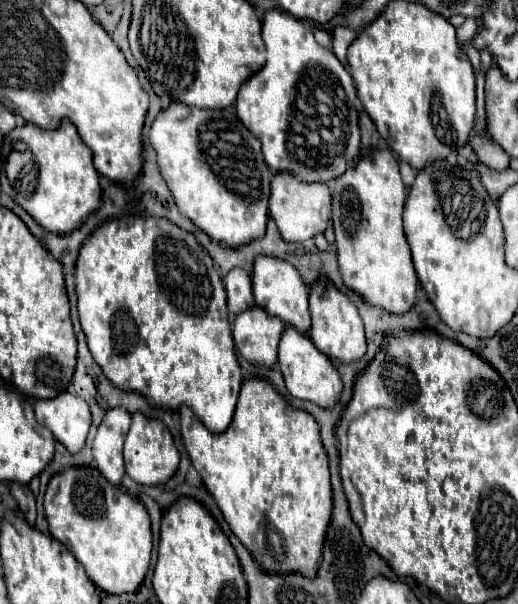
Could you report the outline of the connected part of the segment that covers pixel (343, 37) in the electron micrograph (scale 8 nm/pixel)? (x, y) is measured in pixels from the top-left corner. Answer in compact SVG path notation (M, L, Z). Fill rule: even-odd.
M337 27L332 36L333 52L339 61L347 64L347 50L352 41L357 37L358 30L351 30L346 27Z

